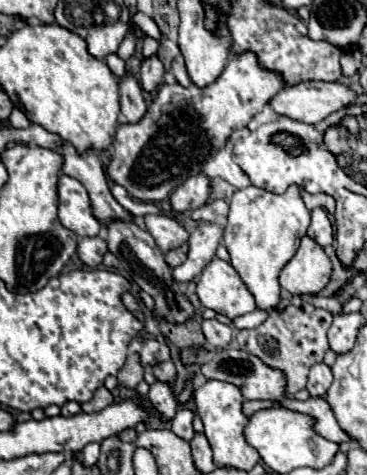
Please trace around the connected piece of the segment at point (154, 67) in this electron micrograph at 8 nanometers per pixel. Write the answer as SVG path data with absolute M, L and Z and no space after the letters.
M158 57L144 59L142 61L142 77L140 77L140 83L142 83L142 89L146 93L154 93L160 87L160 83L164 81L162 75L164 75L164 67L162 67L162 63L160 63Z

